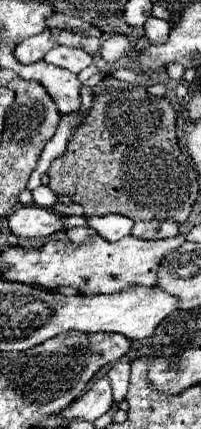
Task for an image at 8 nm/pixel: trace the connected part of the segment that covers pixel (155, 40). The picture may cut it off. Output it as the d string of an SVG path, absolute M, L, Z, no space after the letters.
M150 16L144 24L144 30L146 30L146 38L152 42L152 44L162 44L166 38L168 38L168 32L170 32L170 24L160 20L160 18L154 18Z

